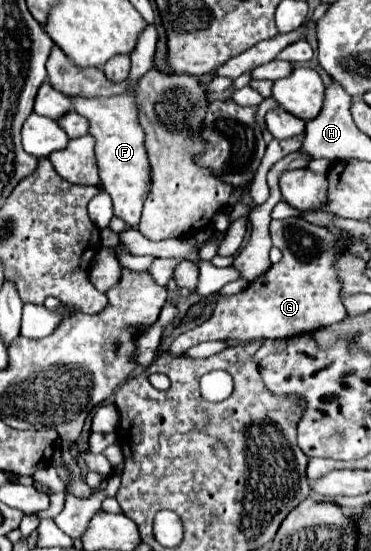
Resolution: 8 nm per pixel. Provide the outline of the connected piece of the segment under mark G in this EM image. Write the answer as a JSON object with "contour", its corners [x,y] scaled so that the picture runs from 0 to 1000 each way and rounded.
{"contour":[[[811,396],[730,399],[730,436],[763,457],[757,475],[736,479],[704,505],[677,512],[650,534],[596,541],[569,577],[493,606],[482,606],[450,642],[488,646],[504,632],[558,617],[698,617],[698,613],[774,613],[806,603],[838,603],[854,595],[919,584],[935,574],[925,548],[914,544],[919,512],[903,497],[903,468],[914,468],[903,425],[892,417],[833,407]]]}

